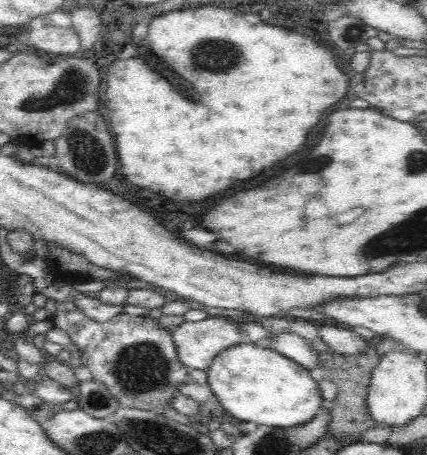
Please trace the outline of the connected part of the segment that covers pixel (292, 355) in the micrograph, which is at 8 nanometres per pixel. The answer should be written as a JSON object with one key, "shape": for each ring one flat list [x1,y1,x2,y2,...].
{"shape":[[274,333,266,341,267,346,281,355,299,363,307,370,320,365,317,351,313,351,311,343,295,333]]}

